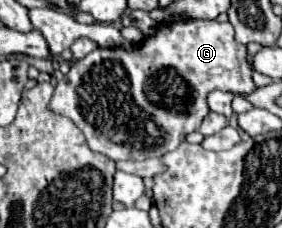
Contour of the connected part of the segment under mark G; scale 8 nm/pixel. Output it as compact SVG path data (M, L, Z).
M175 20L161 22L155 36L147 36L143 42L131 48L97 48L85 58L77 60L71 70L57 82L55 94L49 102L49 110L63 114L75 122L85 134L93 152L101 152L111 160L145 160L163 156L175 150L187 134L195 132L203 118L209 114L207 94L211 90L223 90L231 94L251 94L257 86L251 80L251 68L245 60L245 46L237 44L233 26L215 20Z

